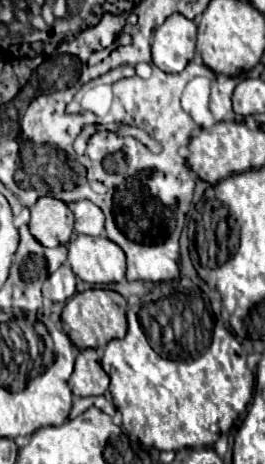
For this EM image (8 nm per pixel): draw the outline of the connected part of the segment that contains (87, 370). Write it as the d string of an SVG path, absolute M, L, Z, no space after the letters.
M83 349L77 355L69 387L75 397L105 395L105 391L109 389L109 375L99 365L99 355L95 349Z

